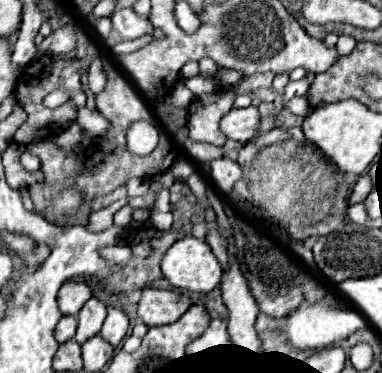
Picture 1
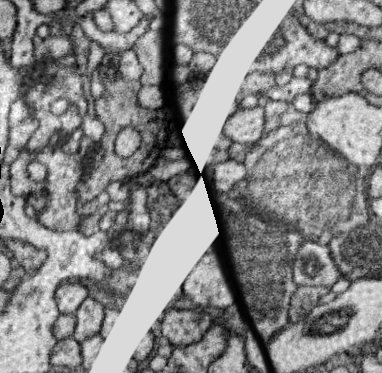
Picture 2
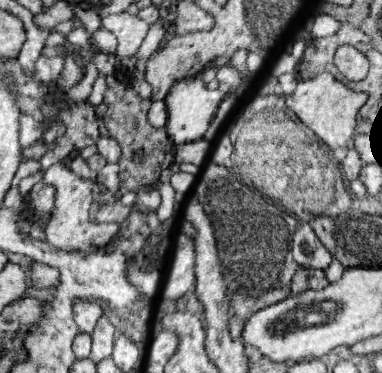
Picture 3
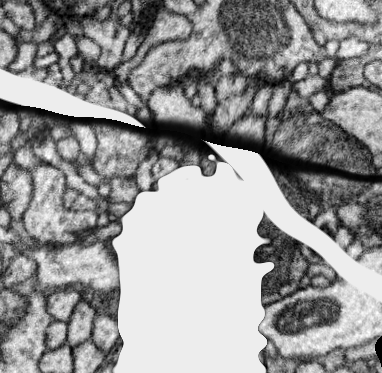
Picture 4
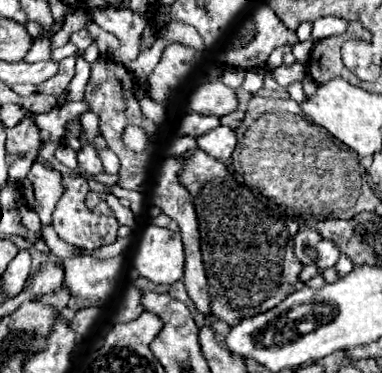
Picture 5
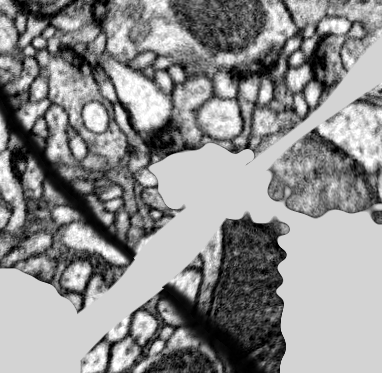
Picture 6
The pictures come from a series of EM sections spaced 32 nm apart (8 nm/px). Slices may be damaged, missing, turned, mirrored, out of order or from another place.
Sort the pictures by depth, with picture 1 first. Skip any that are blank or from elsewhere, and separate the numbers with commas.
1, 2, 3, 4, 5, 6

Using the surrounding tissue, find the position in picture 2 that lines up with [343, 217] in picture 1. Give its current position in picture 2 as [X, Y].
[365, 212]

